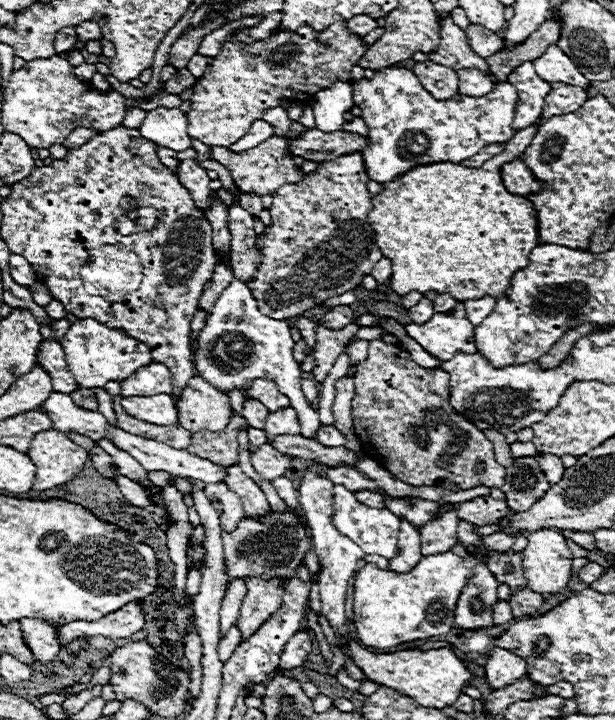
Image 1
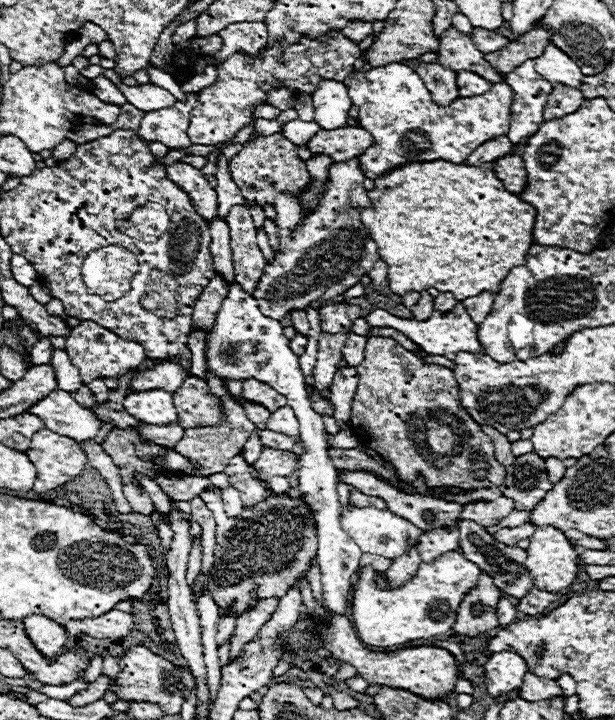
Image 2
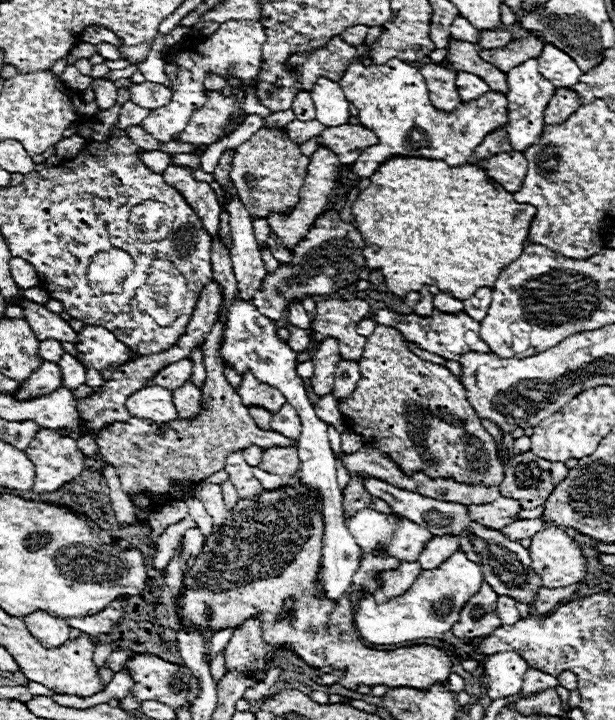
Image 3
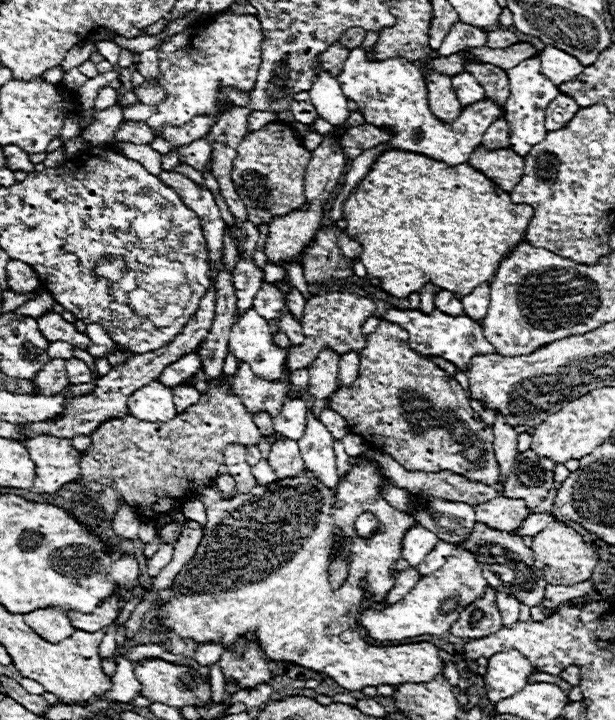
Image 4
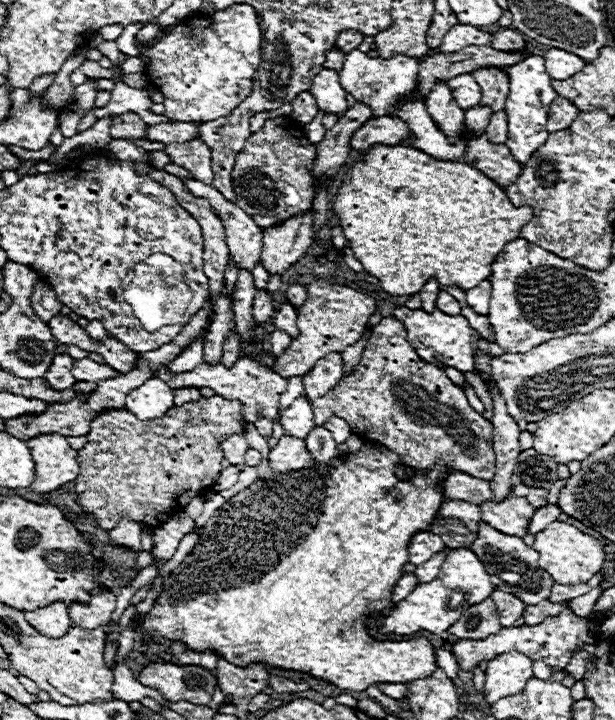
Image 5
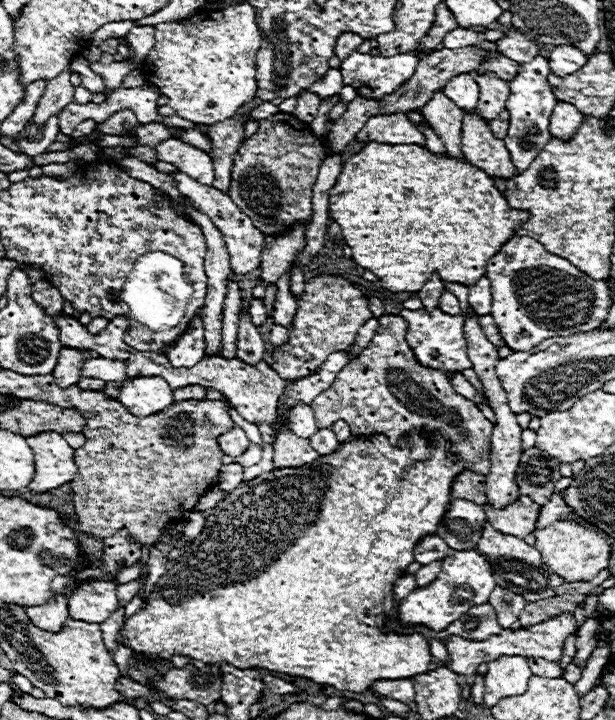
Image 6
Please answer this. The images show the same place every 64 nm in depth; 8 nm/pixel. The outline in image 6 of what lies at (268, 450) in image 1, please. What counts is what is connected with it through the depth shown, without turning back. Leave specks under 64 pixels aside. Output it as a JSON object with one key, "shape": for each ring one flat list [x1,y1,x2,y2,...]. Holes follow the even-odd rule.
{"shape":[[290,430,276,436,274,442,274,468,298,468,318,458,308,438,300,438]]}

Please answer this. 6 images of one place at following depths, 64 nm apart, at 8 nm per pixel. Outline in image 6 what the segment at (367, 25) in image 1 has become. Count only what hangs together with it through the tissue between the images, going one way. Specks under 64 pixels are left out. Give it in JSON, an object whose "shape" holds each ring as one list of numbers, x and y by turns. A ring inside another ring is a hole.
{"shape":[[346,32,346,34,338,36,338,40,336,40,336,56,340,60,346,60,346,56,350,56,350,52,354,52,362,42,364,42,362,36,356,36,352,32]]}

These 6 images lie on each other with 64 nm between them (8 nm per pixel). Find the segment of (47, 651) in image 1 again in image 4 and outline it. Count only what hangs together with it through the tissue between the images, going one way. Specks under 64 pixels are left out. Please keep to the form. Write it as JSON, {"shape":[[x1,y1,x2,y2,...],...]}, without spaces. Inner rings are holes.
{"shape":[[40,608,40,610,28,612,24,614,24,620,26,624,30,624,30,628,34,628,34,632,38,632,38,636,50,642,64,640,74,632,74,626,70,624,68,614,58,608]]}

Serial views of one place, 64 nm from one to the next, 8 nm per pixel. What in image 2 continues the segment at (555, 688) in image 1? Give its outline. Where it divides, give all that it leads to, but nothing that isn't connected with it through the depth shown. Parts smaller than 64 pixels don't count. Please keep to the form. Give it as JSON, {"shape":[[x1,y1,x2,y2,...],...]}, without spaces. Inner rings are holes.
{"shape":[[562,674,562,676,558,678,558,684,560,684,564,696,572,696,572,694,576,694,576,682,574,682,574,678,572,678,570,674]]}

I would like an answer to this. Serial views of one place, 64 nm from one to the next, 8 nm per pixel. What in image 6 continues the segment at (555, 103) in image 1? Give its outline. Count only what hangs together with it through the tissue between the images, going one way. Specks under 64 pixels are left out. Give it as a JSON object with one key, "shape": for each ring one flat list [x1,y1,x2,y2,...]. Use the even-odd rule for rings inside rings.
{"shape":[[558,102,550,116,550,134,558,140,570,140,580,128,584,116,570,104]]}

